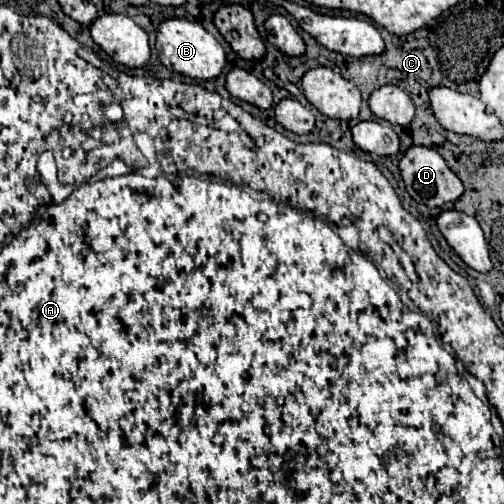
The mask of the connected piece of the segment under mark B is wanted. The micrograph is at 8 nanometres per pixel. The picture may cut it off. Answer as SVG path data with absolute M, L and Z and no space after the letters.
M173 18L161 22L155 46L159 52L159 60L165 68L189 76L193 80L213 80L223 72L227 64L223 46L199 22L191 22L185 18Z

